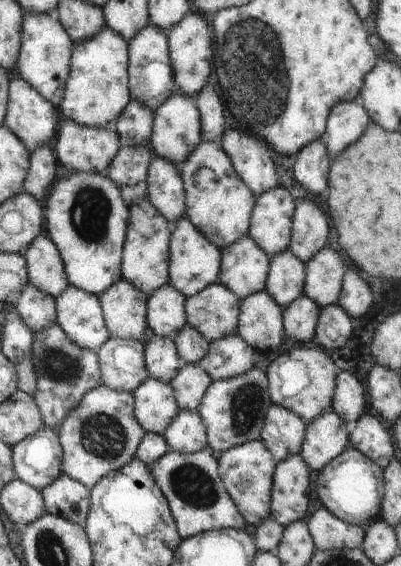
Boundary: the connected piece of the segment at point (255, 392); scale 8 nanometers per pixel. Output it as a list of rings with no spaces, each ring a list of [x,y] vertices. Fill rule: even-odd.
[[[254,366],[232,379],[210,381],[197,413],[204,426],[207,448],[214,455],[224,453],[235,445],[259,440],[266,410],[272,404],[267,391],[266,374]]]

